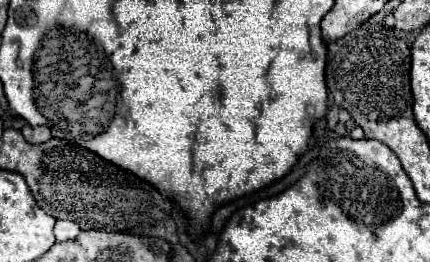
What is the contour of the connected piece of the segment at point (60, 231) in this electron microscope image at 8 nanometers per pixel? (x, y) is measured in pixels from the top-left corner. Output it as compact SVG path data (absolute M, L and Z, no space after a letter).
M57 220L57 224L55 224L55 240L57 240L57 242L73 240L79 232L81 232L81 228L79 228L75 222L69 222L69 220Z

